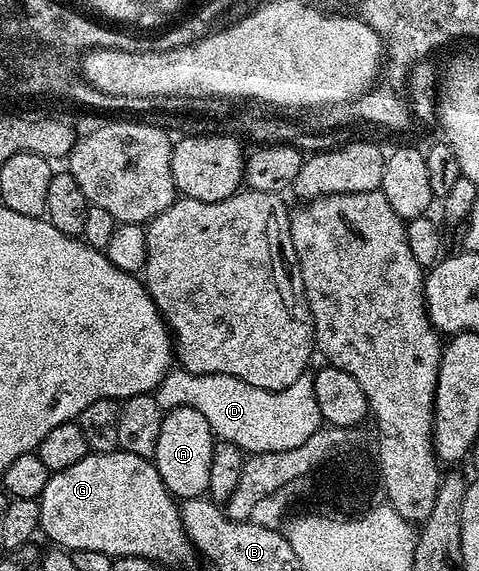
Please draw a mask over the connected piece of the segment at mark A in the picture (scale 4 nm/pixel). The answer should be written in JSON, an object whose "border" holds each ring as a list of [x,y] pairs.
{"border":[[[175,407],[165,414],[159,428],[159,444],[155,444],[152,461],[163,484],[178,500],[200,498],[208,491],[211,477],[211,456],[215,435],[201,412],[191,407]]]}

